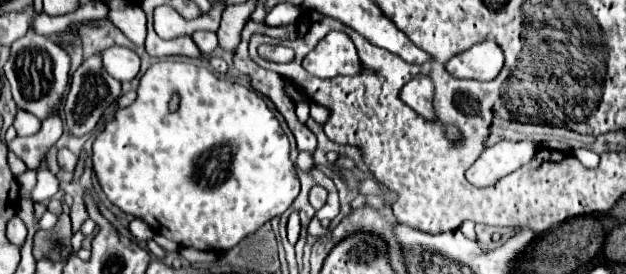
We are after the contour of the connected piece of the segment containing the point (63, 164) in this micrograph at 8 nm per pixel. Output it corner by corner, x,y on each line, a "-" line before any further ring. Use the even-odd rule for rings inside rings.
60,149
58,151
58,165
60,165
60,169
74,171
76,163
78,163
78,157
72,151
68,151
68,149

